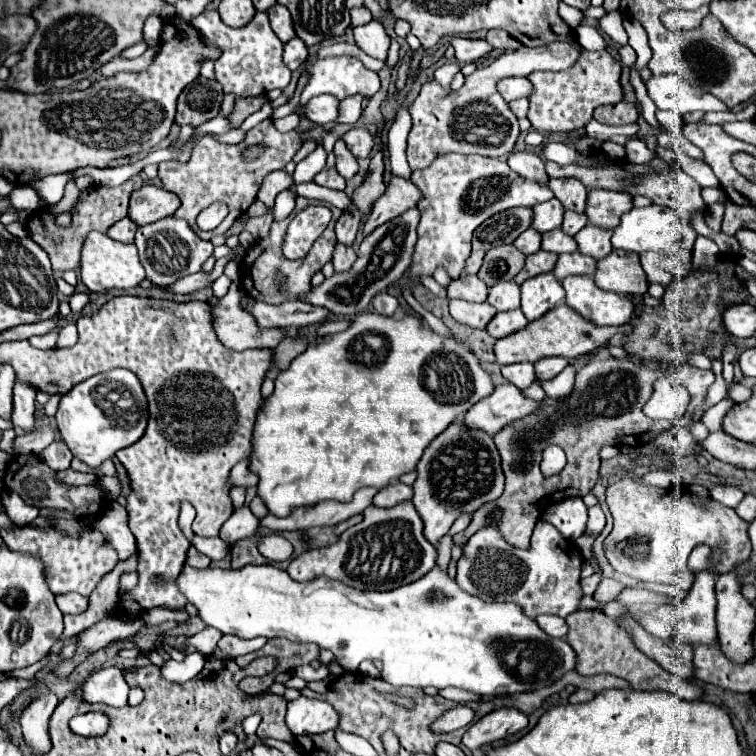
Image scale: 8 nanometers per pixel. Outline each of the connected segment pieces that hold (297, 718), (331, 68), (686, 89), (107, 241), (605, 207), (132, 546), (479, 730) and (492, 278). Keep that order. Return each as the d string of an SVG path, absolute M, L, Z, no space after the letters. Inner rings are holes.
M298 697L288 703L286 725L292 735L316 735L328 729L336 729L338 713L326 701Z
M308 57L306 63L312 63L312 77L300 95L300 107L320 93L344 99L348 95L372 97L380 89L378 73L366 69L356 57L328 57L322 61Z
M654 75L646 83L648 95L656 103L658 109L670 109L678 115L692 111L726 111L728 107L720 103L712 93L704 93L690 83L686 83L680 75Z
M92 231L82 247L82 261L80 261L80 277L82 283L90 289L90 291L108 291L108 289L132 289L138 287L140 281L146 277L144 267L140 265L140 257L138 257L138 249L136 245L124 245L118 241L112 241L108 235Z
M596 189L590 191L586 201L588 223L604 229L614 229L620 217L630 209L632 209L632 197L628 193Z
M116 501L102 511L92 527L104 535L104 541L118 551L120 559L136 553L136 539L128 527L128 511Z
M502 707L502 709L496 709L488 715L484 715L480 721L476 721L462 737L462 743L468 747L468 749L478 749L482 745L488 745L488 743L494 743L494 741L500 741L508 735L514 735L518 731L522 731L524 727L528 725L528 717L518 711L518 709L508 709L508 707Z
M500 245L486 253L484 263L478 271L478 277L488 285L496 285L500 281L510 281L524 267L526 255L520 253L514 245Z

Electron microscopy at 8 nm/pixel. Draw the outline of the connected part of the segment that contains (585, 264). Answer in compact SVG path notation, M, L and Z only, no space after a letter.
M580 251L558 255L558 261L552 269L556 279L560 281L568 275L594 275L594 271L596 271L596 259L582 255Z

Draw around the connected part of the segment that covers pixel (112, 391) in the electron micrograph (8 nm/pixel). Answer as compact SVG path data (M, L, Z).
M112 369L98 373L64 393L54 417L72 455L88 467L98 469L106 459L112 459L118 449L128 447L142 437L148 421L148 405L138 377L128 369Z

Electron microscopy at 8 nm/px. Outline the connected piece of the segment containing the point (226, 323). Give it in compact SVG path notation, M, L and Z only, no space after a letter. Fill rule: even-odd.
M232 281L230 291L222 297L220 303L214 305L216 335L226 347L234 351L274 347L284 337L288 337L288 329L260 329L260 325L256 325L256 319L248 311L240 309L238 297L234 297L232 293L242 293L240 281Z

